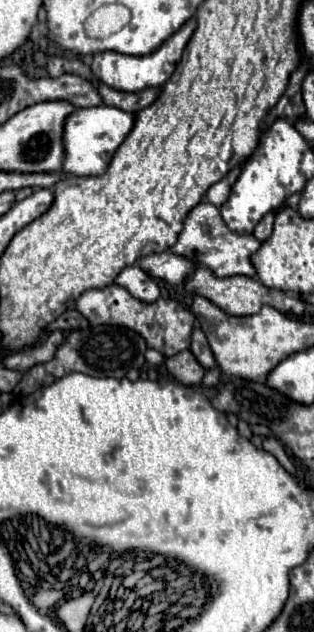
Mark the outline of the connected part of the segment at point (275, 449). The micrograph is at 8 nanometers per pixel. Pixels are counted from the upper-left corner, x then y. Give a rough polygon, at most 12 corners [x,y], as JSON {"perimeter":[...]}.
{"perimeter":[[274,437],[264,439],[264,449],[280,461],[286,471],[294,473],[284,447]]}

